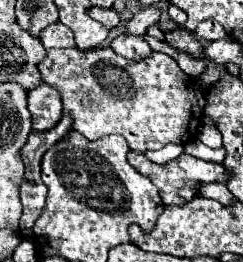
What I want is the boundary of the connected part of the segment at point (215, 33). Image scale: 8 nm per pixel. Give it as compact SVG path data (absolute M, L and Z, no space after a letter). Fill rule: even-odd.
M206 20L206 22L202 22L198 28L196 28L196 32L194 32L198 38L202 38L202 40L206 40L206 42L214 42L214 40L222 40L224 36L226 36L226 32L224 32L224 28L216 22L216 20Z

